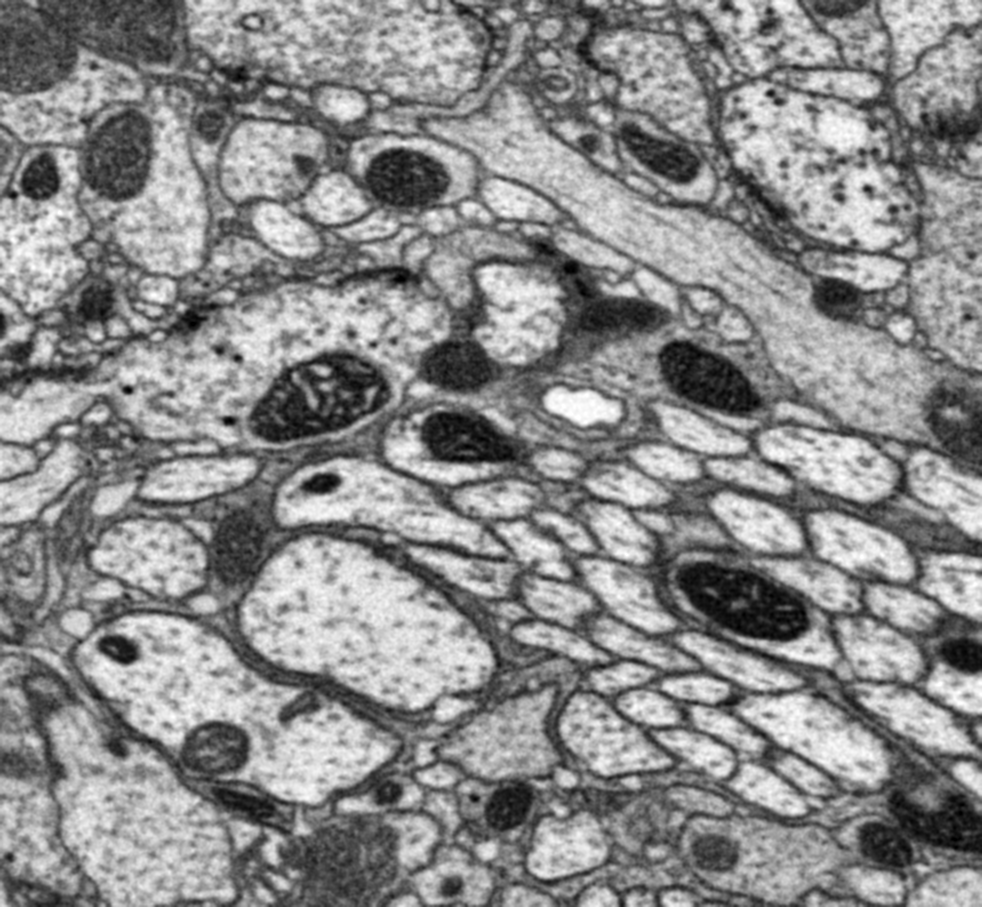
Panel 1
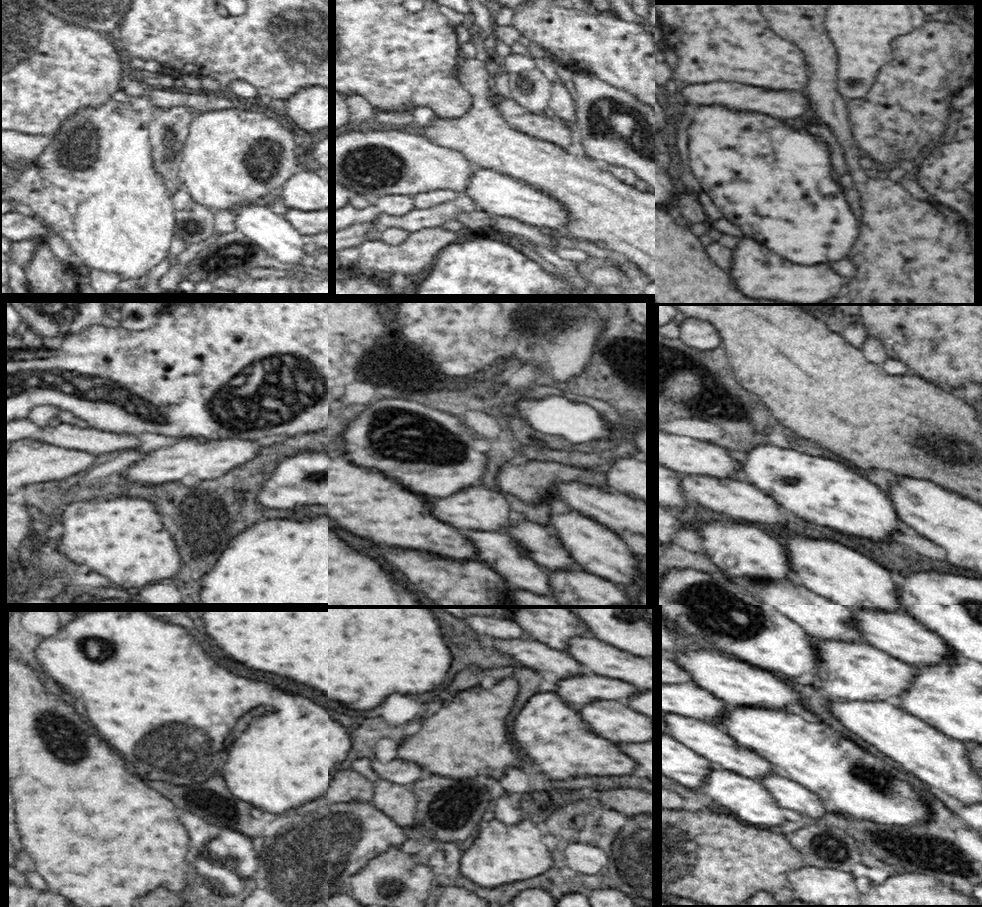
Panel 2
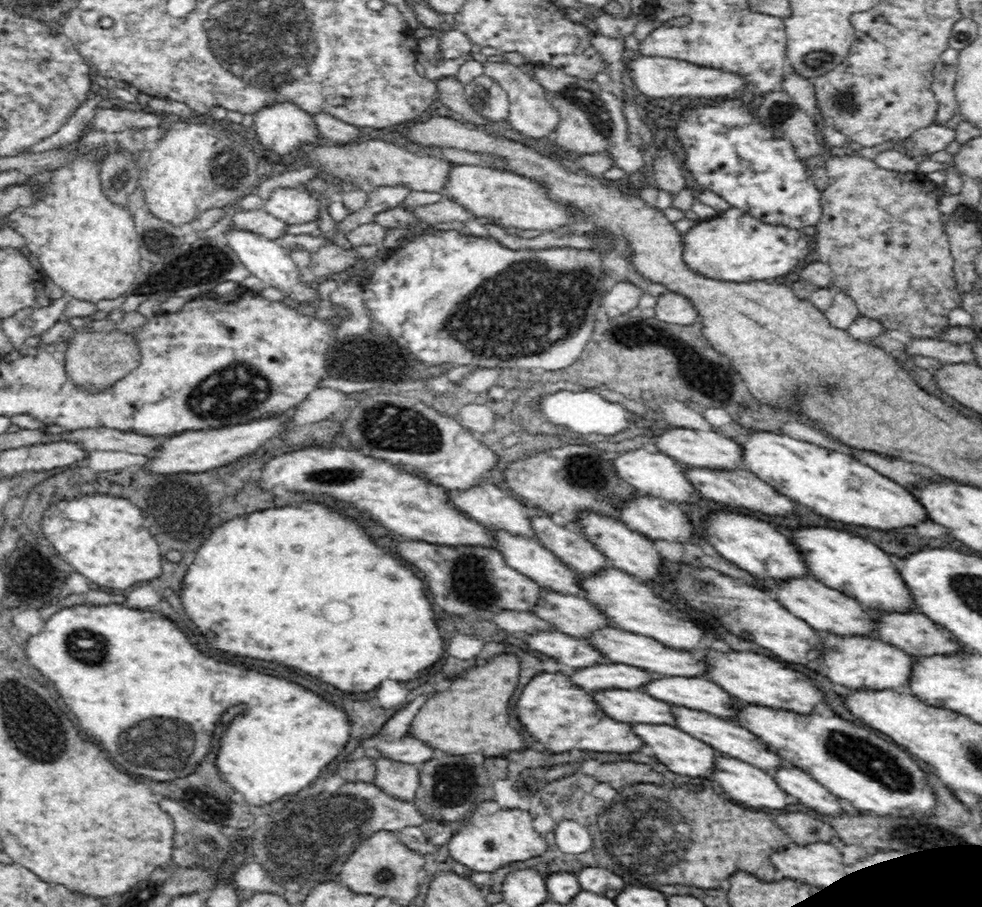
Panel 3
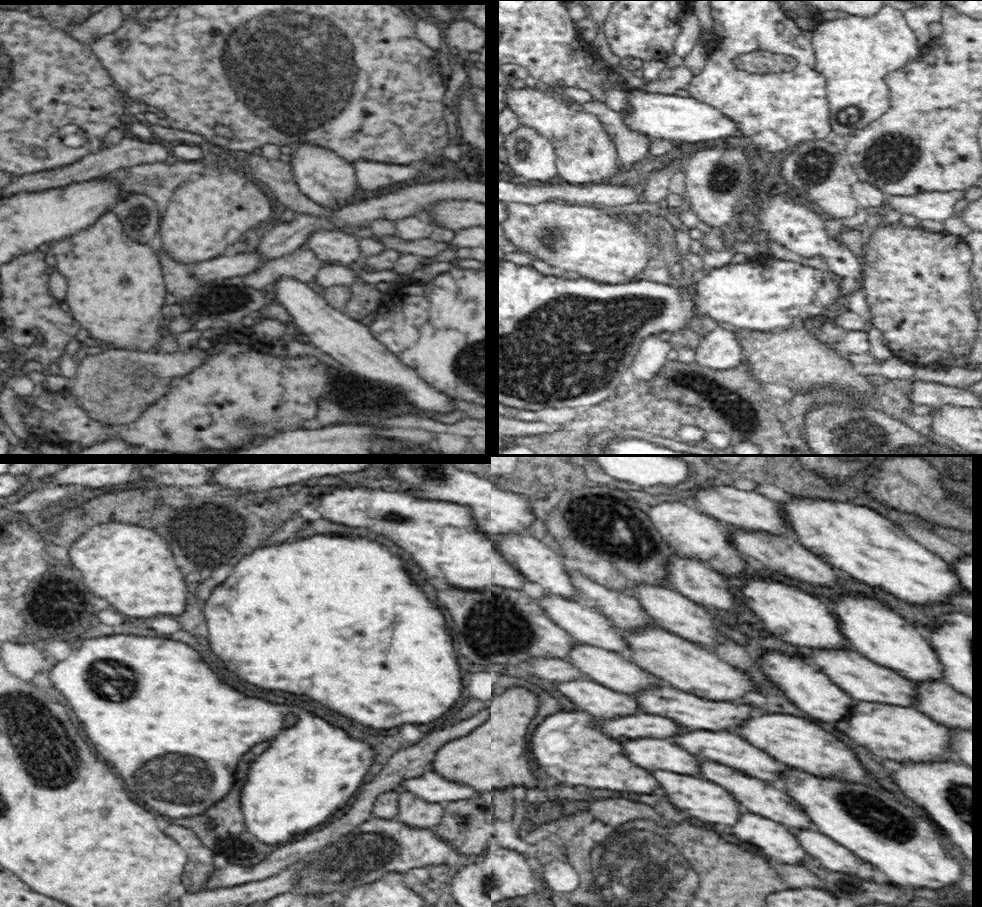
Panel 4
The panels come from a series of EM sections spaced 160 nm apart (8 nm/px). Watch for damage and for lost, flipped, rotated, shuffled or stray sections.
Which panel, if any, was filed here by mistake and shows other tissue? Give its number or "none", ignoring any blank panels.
none

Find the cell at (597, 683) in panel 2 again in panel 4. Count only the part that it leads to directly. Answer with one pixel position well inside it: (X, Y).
(636, 726)

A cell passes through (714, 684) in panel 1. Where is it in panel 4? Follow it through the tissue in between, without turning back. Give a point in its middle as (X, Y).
(729, 750)

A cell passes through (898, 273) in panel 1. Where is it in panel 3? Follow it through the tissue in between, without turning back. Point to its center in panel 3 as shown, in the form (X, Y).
(733, 247)

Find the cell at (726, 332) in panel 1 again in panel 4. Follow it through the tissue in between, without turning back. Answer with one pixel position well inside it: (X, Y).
(720, 350)

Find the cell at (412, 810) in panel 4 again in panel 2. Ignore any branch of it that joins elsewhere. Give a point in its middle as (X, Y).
(400, 803)

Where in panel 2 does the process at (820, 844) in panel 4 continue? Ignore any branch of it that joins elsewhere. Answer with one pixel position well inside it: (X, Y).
(791, 795)

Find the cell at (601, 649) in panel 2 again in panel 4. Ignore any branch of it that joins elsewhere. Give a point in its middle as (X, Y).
(695, 713)

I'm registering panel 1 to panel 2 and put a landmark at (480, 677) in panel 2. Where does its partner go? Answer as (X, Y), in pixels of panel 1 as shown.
(534, 670)

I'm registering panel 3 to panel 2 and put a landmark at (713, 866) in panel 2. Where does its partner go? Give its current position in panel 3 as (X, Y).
(698, 852)

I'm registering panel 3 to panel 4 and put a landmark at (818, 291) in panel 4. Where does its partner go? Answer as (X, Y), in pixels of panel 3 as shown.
(781, 241)

